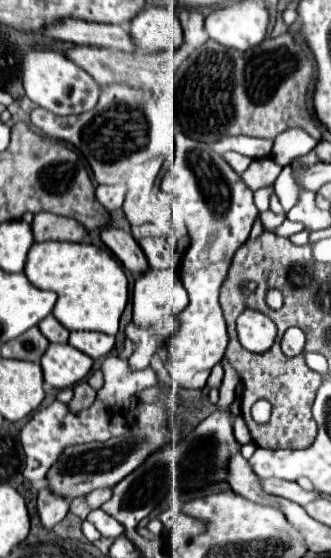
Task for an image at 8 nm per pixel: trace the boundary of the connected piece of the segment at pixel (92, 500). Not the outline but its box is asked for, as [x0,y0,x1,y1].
[84,488,112,510]

